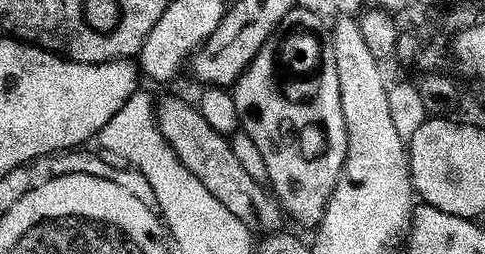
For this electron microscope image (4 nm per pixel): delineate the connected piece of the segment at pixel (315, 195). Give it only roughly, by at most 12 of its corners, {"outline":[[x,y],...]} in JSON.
{"outline":[[267,45],[232,94],[282,207],[310,229],[342,179],[336,65]]}

